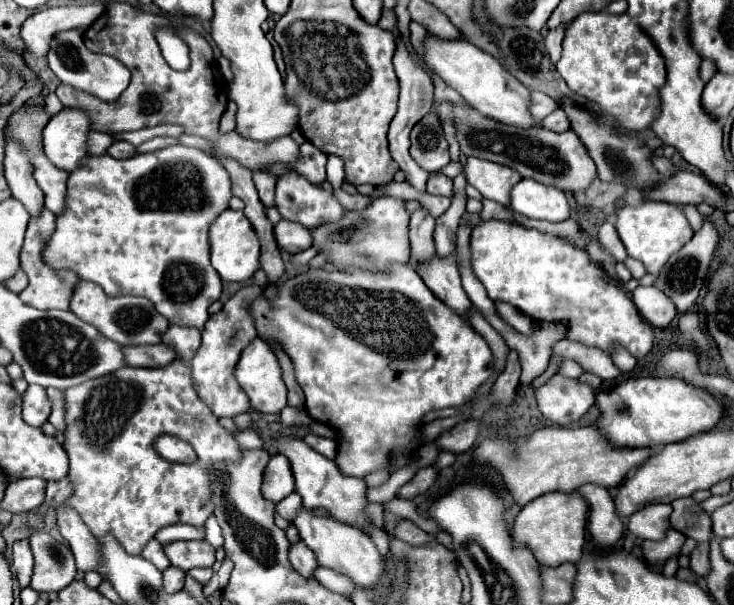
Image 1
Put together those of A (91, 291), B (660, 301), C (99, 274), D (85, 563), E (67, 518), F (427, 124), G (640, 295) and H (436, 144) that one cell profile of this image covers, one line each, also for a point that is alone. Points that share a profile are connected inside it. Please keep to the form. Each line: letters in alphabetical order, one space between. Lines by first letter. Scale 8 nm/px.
A
B G
C
D E
F H

